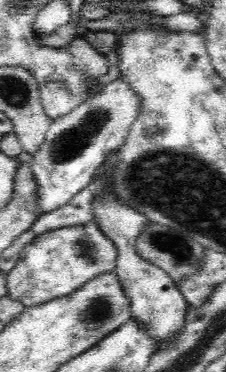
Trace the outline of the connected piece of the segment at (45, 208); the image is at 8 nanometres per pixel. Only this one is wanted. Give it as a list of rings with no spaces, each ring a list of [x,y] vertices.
[[[118,78],[106,84],[106,90],[95,100],[80,103],[63,119],[51,122],[42,144],[32,154],[30,170],[36,185],[36,219],[67,206],[76,195],[92,183],[95,172],[105,159],[105,154],[120,148],[129,135],[130,125],[137,117],[139,100]]]

